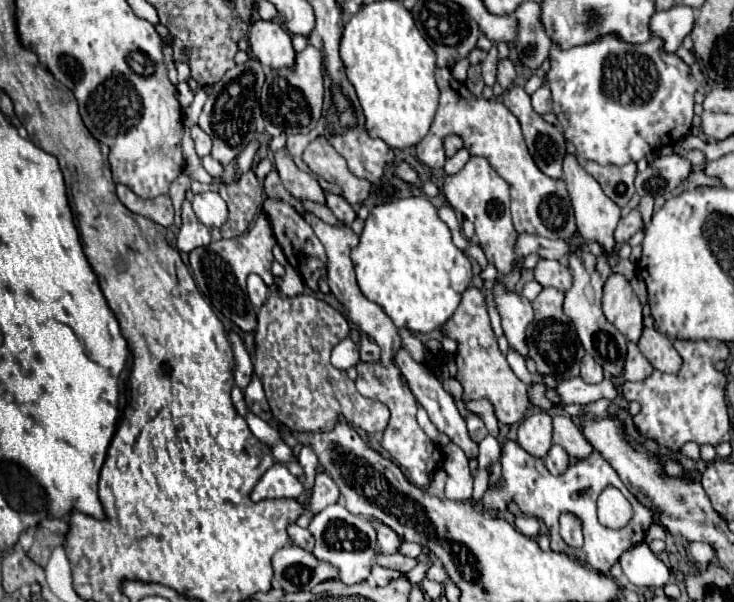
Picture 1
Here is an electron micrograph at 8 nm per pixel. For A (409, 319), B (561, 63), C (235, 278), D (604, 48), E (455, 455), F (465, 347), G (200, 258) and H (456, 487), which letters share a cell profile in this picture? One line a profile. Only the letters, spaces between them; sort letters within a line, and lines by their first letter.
A
B D
C G
E H
F

